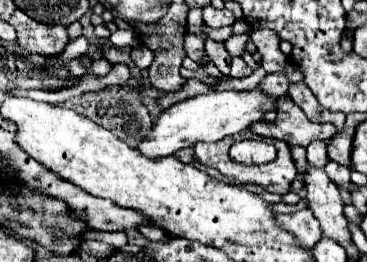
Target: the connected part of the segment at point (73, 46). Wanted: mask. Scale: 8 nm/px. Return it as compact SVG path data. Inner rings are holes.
M80 35L80 37L76 37L74 41L70 41L68 47L62 51L62 55L58 55L58 57L60 57L62 63L68 63L70 59L76 59L76 57L84 55L84 53L88 51L88 47L90 47L88 39L86 39L84 35Z

